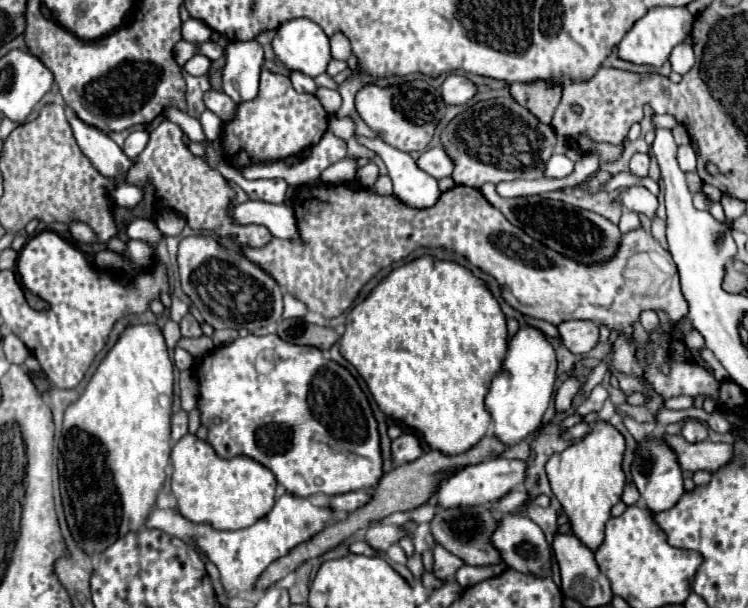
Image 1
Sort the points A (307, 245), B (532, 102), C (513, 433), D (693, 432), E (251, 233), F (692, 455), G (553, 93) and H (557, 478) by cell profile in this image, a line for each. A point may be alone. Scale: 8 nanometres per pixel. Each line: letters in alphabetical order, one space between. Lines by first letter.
A
B G
C
D
E
F
H

